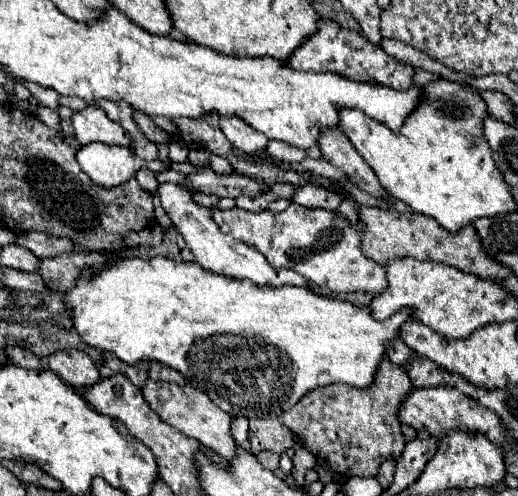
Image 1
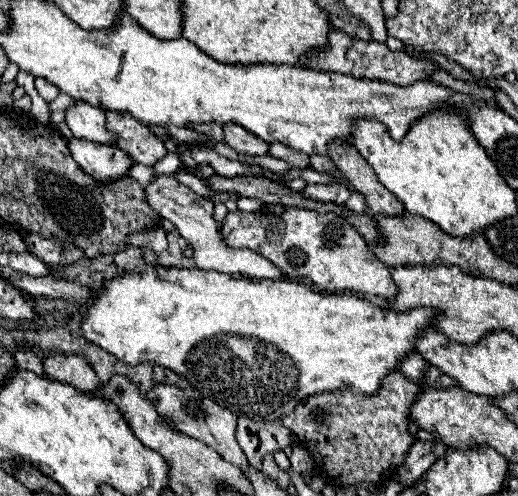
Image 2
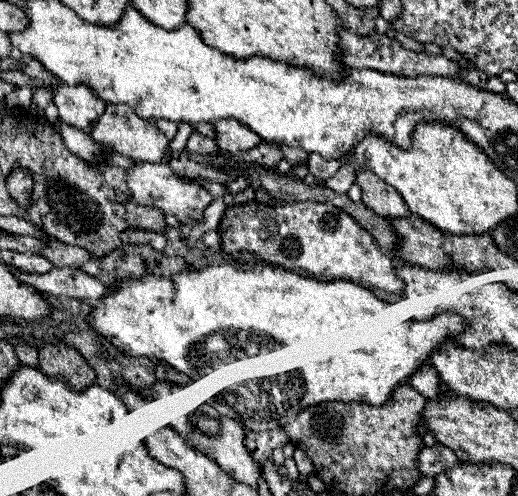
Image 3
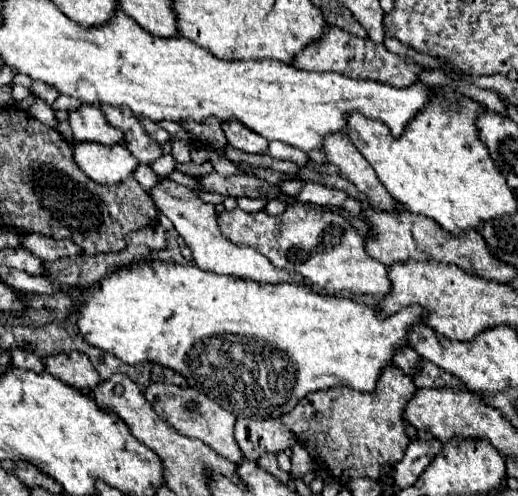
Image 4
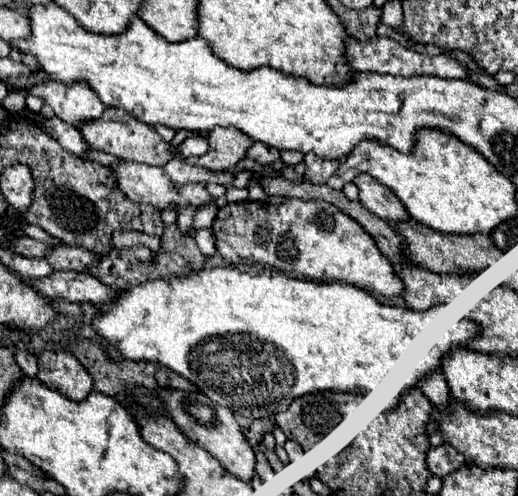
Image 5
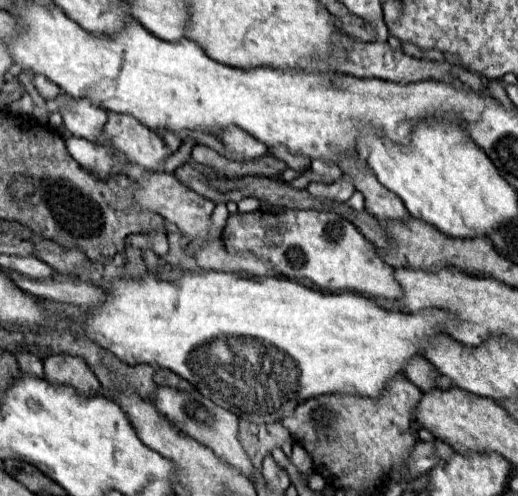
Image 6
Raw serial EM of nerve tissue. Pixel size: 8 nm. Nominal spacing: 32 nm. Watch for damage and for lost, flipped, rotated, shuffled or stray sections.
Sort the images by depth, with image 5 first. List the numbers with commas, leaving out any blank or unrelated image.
5, 3, 6, 2, 4, 1

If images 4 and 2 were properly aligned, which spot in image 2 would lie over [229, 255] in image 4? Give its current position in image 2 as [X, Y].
[229, 255]

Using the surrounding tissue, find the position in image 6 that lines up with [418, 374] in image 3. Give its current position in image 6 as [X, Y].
[416, 369]

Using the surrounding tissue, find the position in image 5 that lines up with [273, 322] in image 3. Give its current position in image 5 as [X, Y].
[271, 326]

